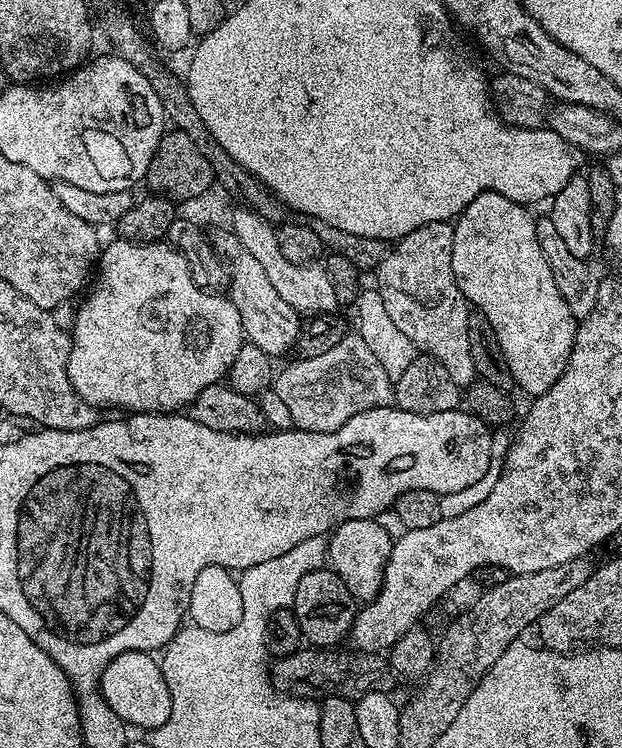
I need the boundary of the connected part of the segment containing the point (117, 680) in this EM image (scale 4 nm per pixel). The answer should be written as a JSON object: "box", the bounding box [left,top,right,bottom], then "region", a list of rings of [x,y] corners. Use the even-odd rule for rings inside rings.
{"box":[100,652,172,730],"region":[[[146,652],[118,654],[118,658],[110,661],[108,668],[100,675],[100,692],[110,710],[114,710],[114,714],[118,714],[118,718],[122,718],[133,729],[151,730],[162,726],[162,722],[170,718],[172,695],[155,655]]]}

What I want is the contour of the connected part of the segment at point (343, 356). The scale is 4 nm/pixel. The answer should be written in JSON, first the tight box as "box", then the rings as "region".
{"box":[274,334,394,432],"region":[[[359,334],[344,336],[342,342],[330,346],[326,354],[296,358],[293,364],[275,373],[274,389],[290,410],[295,427],[307,432],[333,432],[338,426],[350,422],[354,414],[387,408],[394,400],[393,377],[382,370],[382,362],[374,358],[370,346],[366,346]]]}

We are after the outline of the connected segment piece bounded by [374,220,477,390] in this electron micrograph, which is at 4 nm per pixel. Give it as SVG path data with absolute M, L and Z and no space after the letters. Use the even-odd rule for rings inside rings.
M447 220L442 222L430 222L410 234L406 234L401 240L391 245L390 251L381 261L374 272L375 287L382 294L382 302L386 302L386 310L390 319L398 325L398 330L414 342L414 346L421 353L434 357L454 378L454 382L461 390L477 379L474 370L474 358L470 358L470 326L468 325L468 313L470 305L464 299L462 290L456 285L454 270L452 269L452 247L454 246L453 225Z

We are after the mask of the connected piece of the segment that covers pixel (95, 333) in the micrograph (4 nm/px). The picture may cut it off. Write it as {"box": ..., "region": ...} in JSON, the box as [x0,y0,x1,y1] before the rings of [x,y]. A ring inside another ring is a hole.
{"box":[68,238,246,414],"region":[[[119,238],[113,239],[113,241],[113,244],[105,243],[103,245],[98,257],[98,271],[95,273],[94,283],[87,289],[87,292],[89,291],[88,297],[81,302],[80,308],[78,304],[74,312],[70,329],[72,349],[68,358],[70,386],[74,386],[74,390],[86,403],[100,410],[103,408],[125,408],[125,413],[131,414],[134,412],[175,413],[177,410],[187,409],[192,400],[198,398],[198,394],[202,390],[206,390],[206,386],[221,383],[227,377],[230,366],[238,355],[238,350],[246,343],[246,337],[242,330],[242,318],[238,318],[238,310],[232,305],[231,299],[227,295],[205,292],[203,288],[197,286],[186,258],[171,244],[167,242],[139,244]]]}

